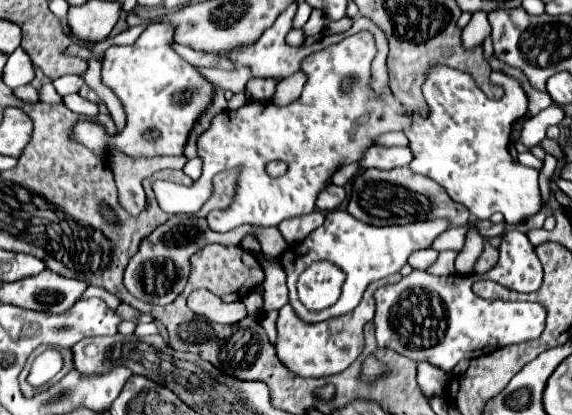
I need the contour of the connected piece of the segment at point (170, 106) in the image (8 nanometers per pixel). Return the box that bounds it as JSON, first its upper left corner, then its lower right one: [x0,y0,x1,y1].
[102,24,216,156]

